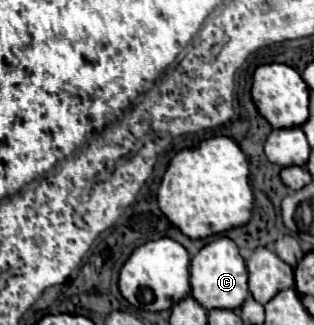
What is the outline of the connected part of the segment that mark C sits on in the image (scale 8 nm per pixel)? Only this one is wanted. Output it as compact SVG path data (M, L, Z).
M220 237L198 251L198 255L190 263L190 287L192 297L204 309L238 309L248 297L248 271L242 255L232 239Z

